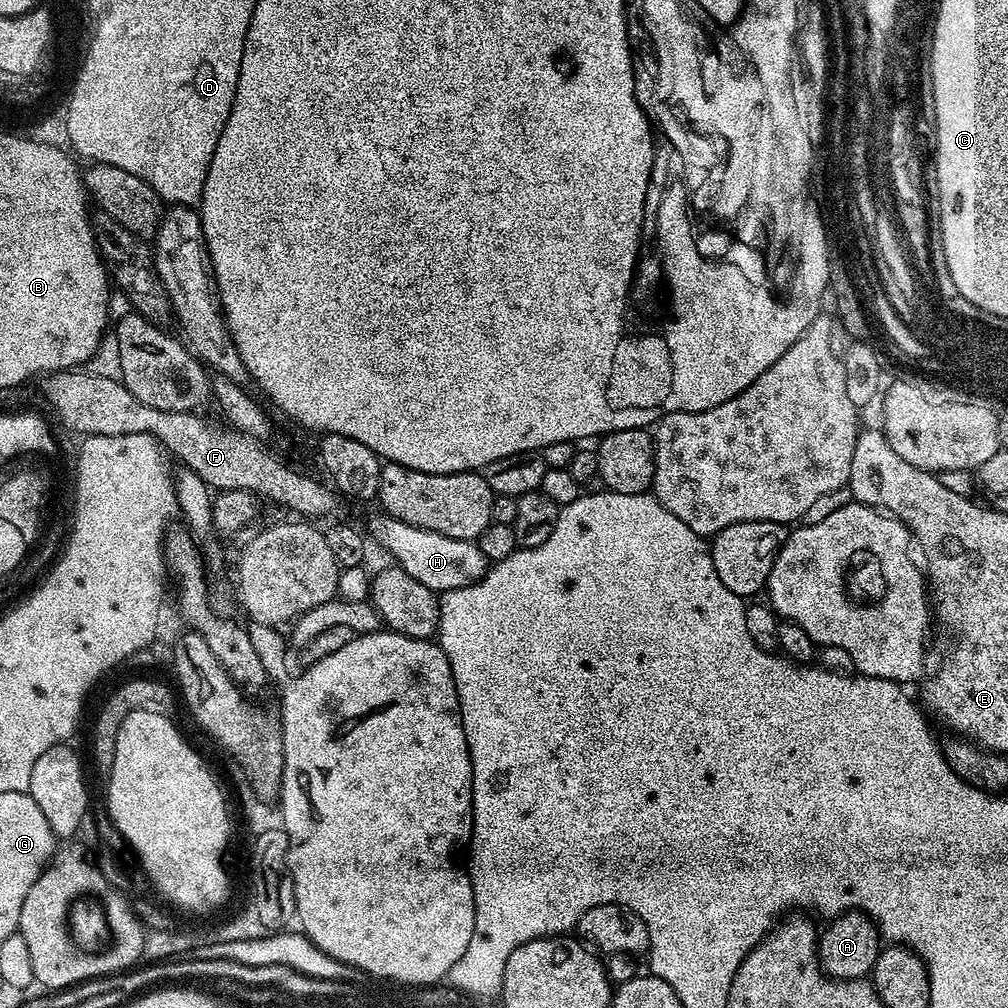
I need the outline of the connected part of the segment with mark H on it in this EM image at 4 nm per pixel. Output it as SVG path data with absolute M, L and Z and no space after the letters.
M376 510L376 513L369 518L366 532L371 543L373 540L378 547L385 548L396 559L393 561L399 567L404 568L406 574L410 574L410 578L422 582L422 586L426 586L437 594L478 583L490 567L490 562L486 558L486 554L482 554L479 543L458 538L446 538L446 534L410 526L383 510Z

